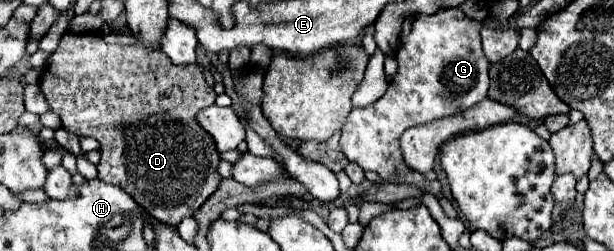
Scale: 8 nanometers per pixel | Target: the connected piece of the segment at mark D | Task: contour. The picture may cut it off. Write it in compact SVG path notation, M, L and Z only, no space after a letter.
M66 33L44 67L40 91L66 131L94 137L102 145L98 179L124 189L154 219L176 227L184 217L192 217L220 185L222 177L216 171L220 155L214 139L194 119L200 109L212 105L216 99L200 65L174 65L162 51L140 43L108 45L100 35Z

